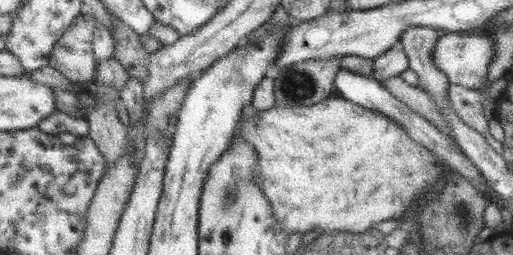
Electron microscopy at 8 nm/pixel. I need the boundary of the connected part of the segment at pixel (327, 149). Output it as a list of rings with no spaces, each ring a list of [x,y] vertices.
[[[333,95],[327,97],[324,101],[314,105],[303,105],[302,107],[294,107],[292,109],[280,109],[274,106],[269,110],[256,111],[249,116],[247,120],[241,124],[240,132],[242,138],[253,146],[257,152],[257,169],[260,168],[260,190],[262,194],[268,198],[270,206],[272,206],[272,214],[280,223],[281,229],[286,234],[294,234],[295,232],[304,234],[310,230],[318,230],[319,233],[331,233],[332,231],[348,231],[349,233],[363,233],[370,227],[376,227],[378,222],[382,220],[392,220],[404,216],[404,212],[412,203],[418,204],[418,207],[425,201],[424,194],[430,190],[430,186],[440,178],[442,174],[441,160],[425,146],[419,145],[413,141],[409,134],[400,126],[397,125],[391,118],[380,112],[372,112],[366,110],[358,104],[343,100],[342,98]]]

